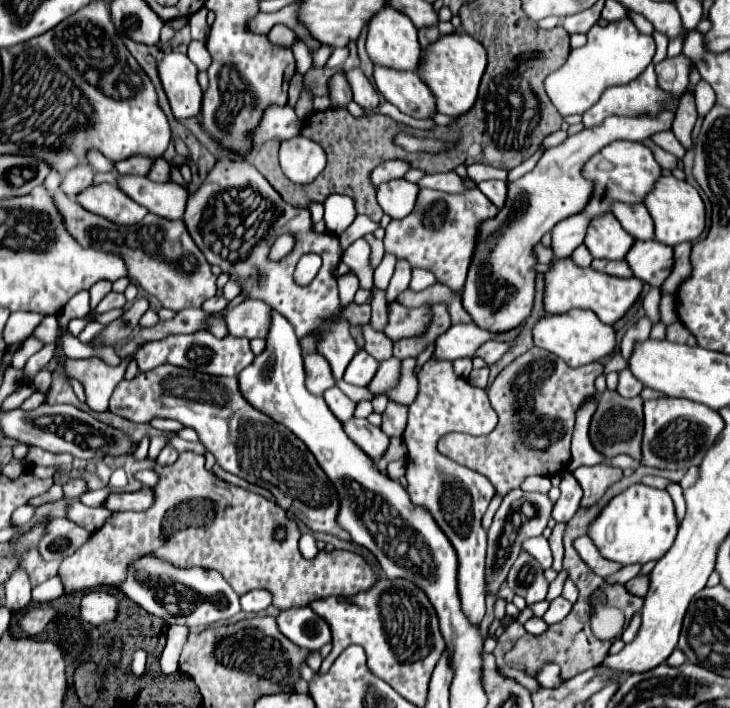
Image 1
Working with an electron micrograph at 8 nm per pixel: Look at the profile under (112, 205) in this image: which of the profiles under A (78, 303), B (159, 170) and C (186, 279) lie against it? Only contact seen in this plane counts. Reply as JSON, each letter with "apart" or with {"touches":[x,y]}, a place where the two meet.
{"A":"apart","B":"apart","C":{"touches":[107,218]}}

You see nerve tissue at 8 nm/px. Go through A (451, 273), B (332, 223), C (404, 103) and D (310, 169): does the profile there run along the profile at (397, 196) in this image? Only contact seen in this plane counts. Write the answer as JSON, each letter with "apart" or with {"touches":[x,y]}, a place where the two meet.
{"A":{"touches":[411,210]},"B":"apart","C":"apart","D":"apart"}

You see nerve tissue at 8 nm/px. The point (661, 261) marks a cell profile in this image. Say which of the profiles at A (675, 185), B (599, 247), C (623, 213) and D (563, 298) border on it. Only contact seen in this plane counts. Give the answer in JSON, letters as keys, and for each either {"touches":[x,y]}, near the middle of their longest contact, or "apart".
{"A":{"touches":[663,243]},"B":{"touches":[630,249]},"C":{"touches":[644,240]},"D":{"touches":[639,278]}}

